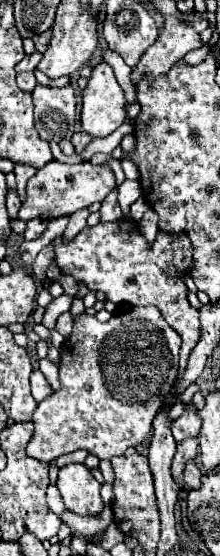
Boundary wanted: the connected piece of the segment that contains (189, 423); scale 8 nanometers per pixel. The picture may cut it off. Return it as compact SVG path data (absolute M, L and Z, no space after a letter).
M188 407L184 411L182 417L178 417L174 423L172 423L172 435L176 439L176 443L188 439L188 437L196 437L198 431L200 431L200 417L196 415L196 409L194 407Z

